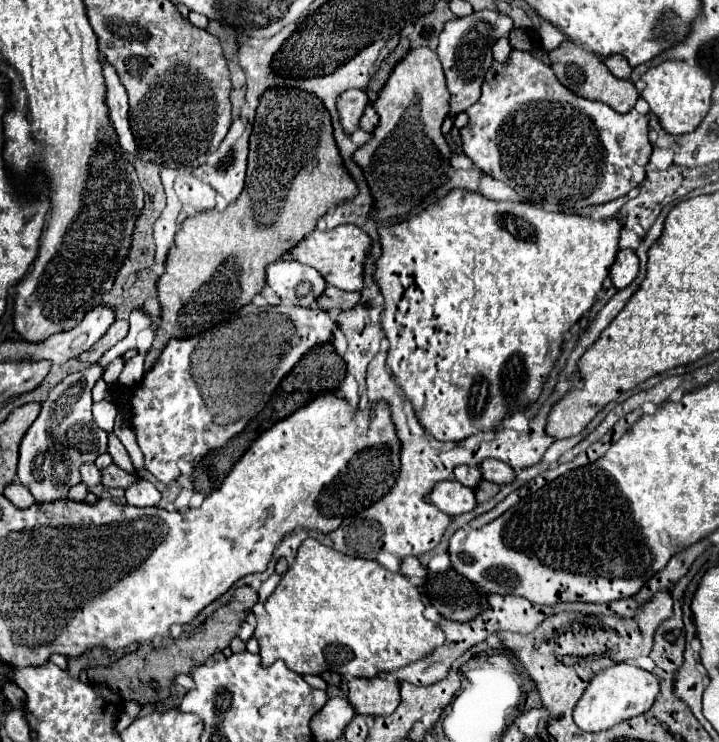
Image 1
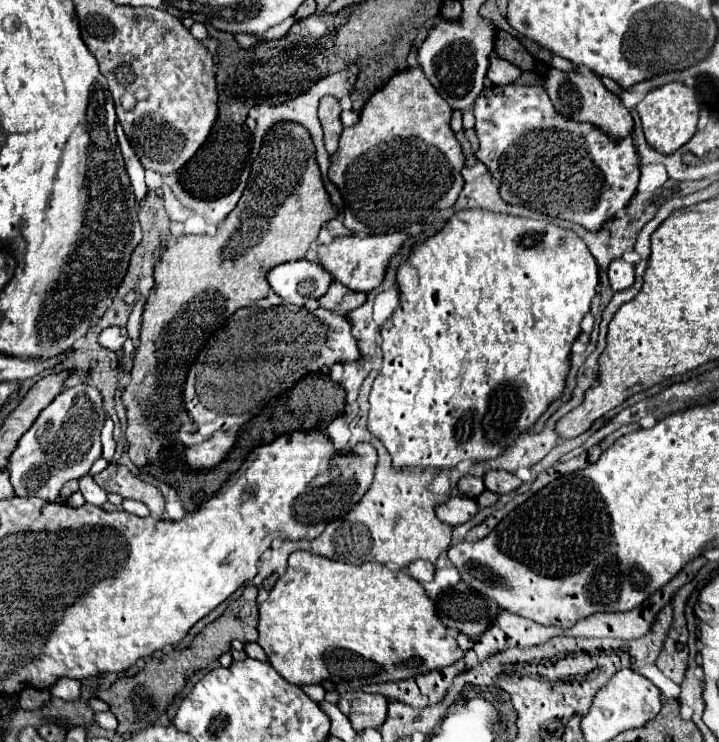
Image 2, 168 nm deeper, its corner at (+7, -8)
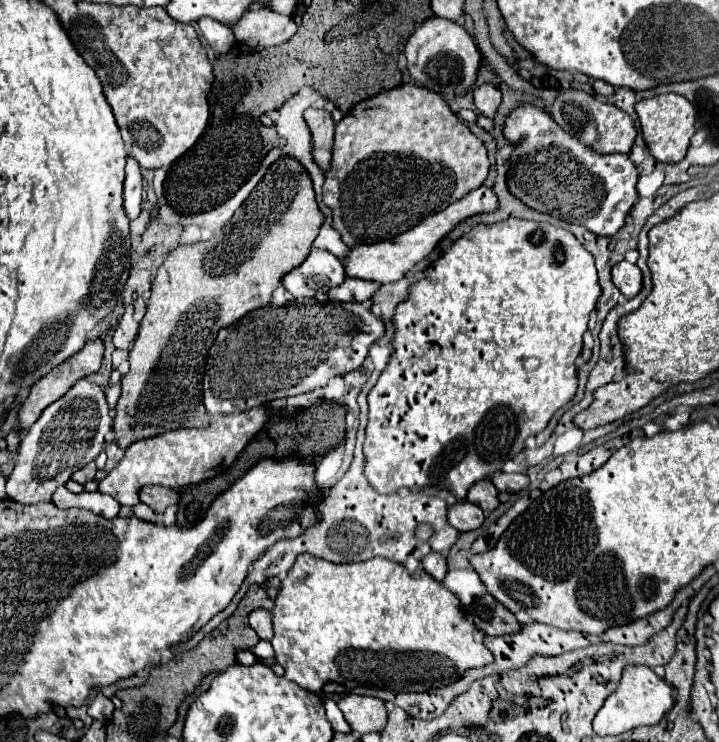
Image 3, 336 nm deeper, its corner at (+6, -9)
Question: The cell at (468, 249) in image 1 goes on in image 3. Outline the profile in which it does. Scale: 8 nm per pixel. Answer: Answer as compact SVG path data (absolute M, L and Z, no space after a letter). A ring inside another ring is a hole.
M508 219L496 225L476 225L468 237L460 237L446 253L436 261L434 267L426 271L426 279L418 281L408 299L404 299L396 307L394 315L394 341L392 341L392 357L388 367L382 371L378 383L368 393L368 425L366 425L366 441L364 441L364 475L368 483L378 493L396 493L398 489L426 489L438 487L452 491L458 501L466 499L468 489L480 481L492 477L500 471L502 463L514 459L522 449L524 441L530 435L538 435L552 415L568 405L576 395L578 377L576 377L576 359L582 351L582 335L588 329L590 313L596 307L602 289L598 285L598 275L594 267L594 257L582 247L582 243L568 233L566 229L554 227L550 223L536 223L526 219Z

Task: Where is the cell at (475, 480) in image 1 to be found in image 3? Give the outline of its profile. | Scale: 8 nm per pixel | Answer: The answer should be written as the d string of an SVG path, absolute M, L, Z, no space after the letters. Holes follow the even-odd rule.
M484 479L484 481L478 481L476 485L472 485L472 489L468 491L466 501L478 505L484 513L490 513L500 505L498 491L496 491L496 487L492 485L490 479Z

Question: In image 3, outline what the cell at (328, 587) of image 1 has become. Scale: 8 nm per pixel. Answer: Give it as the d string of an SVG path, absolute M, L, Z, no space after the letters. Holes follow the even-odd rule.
M298 555L282 581L274 601L274 639L278 663L290 681L320 693L324 683L336 681L348 689L378 687L388 691L428 691L458 681L466 671L494 661L492 651L474 639L476 627L460 609L462 601L430 573L418 567L414 573L400 563L374 557L364 563L336 565L314 555Z

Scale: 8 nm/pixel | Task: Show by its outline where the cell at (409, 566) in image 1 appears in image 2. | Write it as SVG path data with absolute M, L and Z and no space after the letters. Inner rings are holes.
M413 560L413 562L407 566L409 576L413 576L413 578L415 578L417 582L421 582L421 584L433 580L433 570L435 570L435 566L433 566L431 562L423 562L423 560Z

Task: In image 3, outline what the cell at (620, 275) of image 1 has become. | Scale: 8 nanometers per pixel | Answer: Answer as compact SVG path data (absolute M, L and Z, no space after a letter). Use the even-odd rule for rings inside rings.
M620 261L612 267L612 281L628 299L632 299L642 289L642 271L638 265Z

